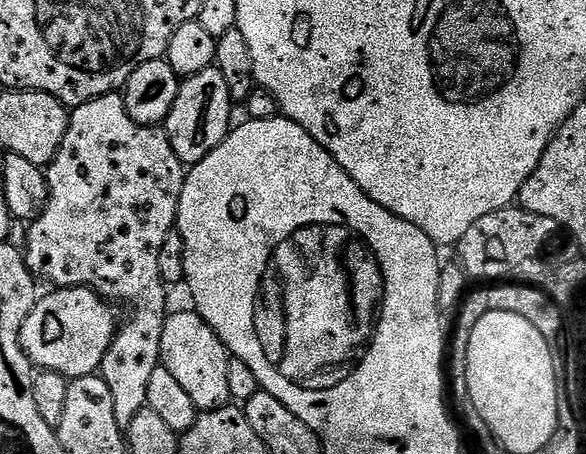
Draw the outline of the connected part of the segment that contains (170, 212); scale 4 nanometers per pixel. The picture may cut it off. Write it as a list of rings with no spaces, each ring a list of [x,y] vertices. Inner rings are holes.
[[[100,92],[87,100],[81,101],[77,110],[71,111],[68,119],[68,131],[58,148],[56,158],[48,163],[46,167],[46,177],[48,180],[48,203],[42,212],[42,216],[28,226],[28,244],[23,247],[22,253],[25,262],[28,263],[29,270],[33,275],[45,278],[56,288],[66,286],[86,286],[90,290],[95,290],[101,298],[111,300],[113,303],[122,305],[128,309],[128,323],[121,325],[116,331],[116,339],[110,344],[106,352],[104,362],[99,368],[99,373],[110,384],[110,392],[114,396],[114,420],[118,420],[121,428],[126,428],[138,416],[138,412],[146,409],[148,401],[146,400],[146,387],[150,384],[150,375],[161,366],[160,349],[162,348],[162,328],[164,319],[170,313],[168,307],[168,294],[163,279],[160,278],[158,270],[158,256],[161,255],[163,241],[167,234],[174,230],[176,226],[176,213],[180,207],[180,197],[186,177],[186,166],[178,160],[174,148],[170,144],[167,133],[163,129],[155,126],[143,126],[135,122],[126,112],[126,104],[123,97],[116,92]]]

